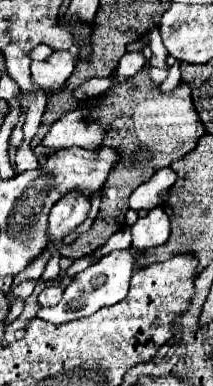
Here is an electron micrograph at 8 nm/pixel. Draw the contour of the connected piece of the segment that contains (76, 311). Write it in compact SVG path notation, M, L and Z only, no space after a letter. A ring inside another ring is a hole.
M115 250L115 252L99 258L95 264L91 264L89 268L85 268L83 272L79 272L71 278L71 282L65 288L63 298L57 306L43 308L43 310L37 312L37 316L45 322L61 324L61 322L77 320L77 318L83 318L83 316L91 316L93 312L97 312L103 306L117 304L119 300L123 300L127 296L133 262L135 262L135 252L131 252L131 250Z

